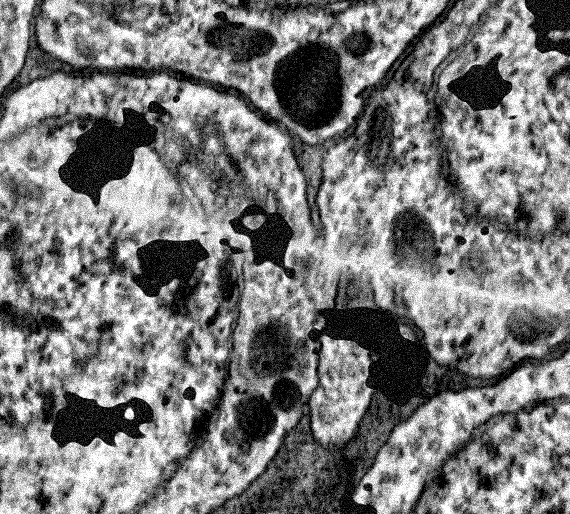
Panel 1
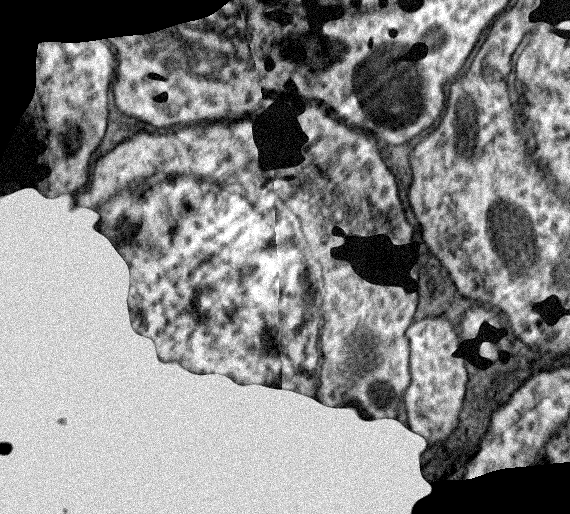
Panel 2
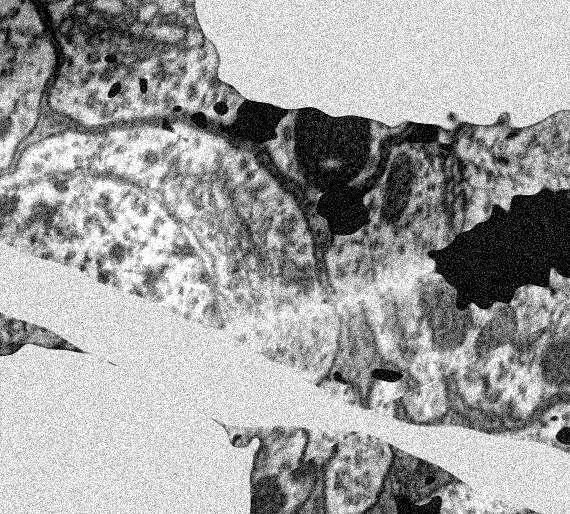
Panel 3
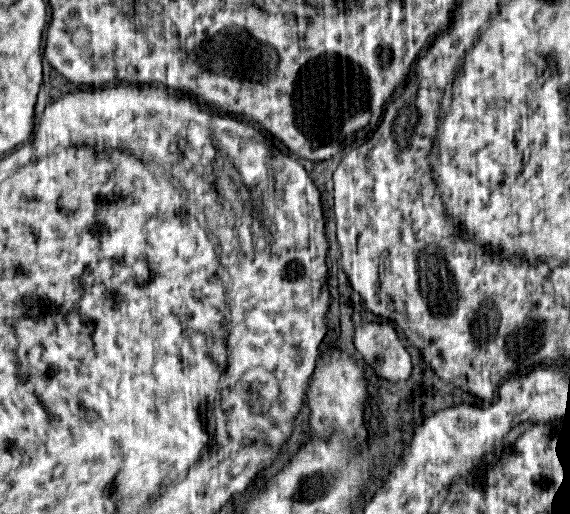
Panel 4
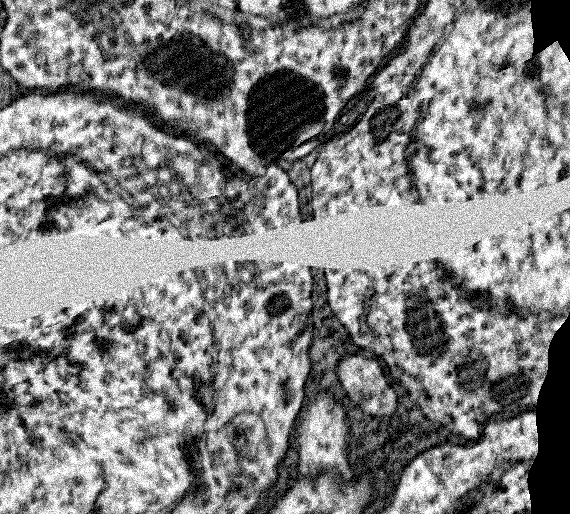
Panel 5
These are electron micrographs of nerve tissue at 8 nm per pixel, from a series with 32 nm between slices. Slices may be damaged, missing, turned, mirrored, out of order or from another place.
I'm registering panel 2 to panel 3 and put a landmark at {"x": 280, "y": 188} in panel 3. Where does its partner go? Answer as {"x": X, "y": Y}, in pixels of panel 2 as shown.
{"x": 351, "y": 136}

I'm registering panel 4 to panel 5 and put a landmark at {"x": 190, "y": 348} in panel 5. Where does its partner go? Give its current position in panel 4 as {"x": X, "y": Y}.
{"x": 203, "y": 305}

